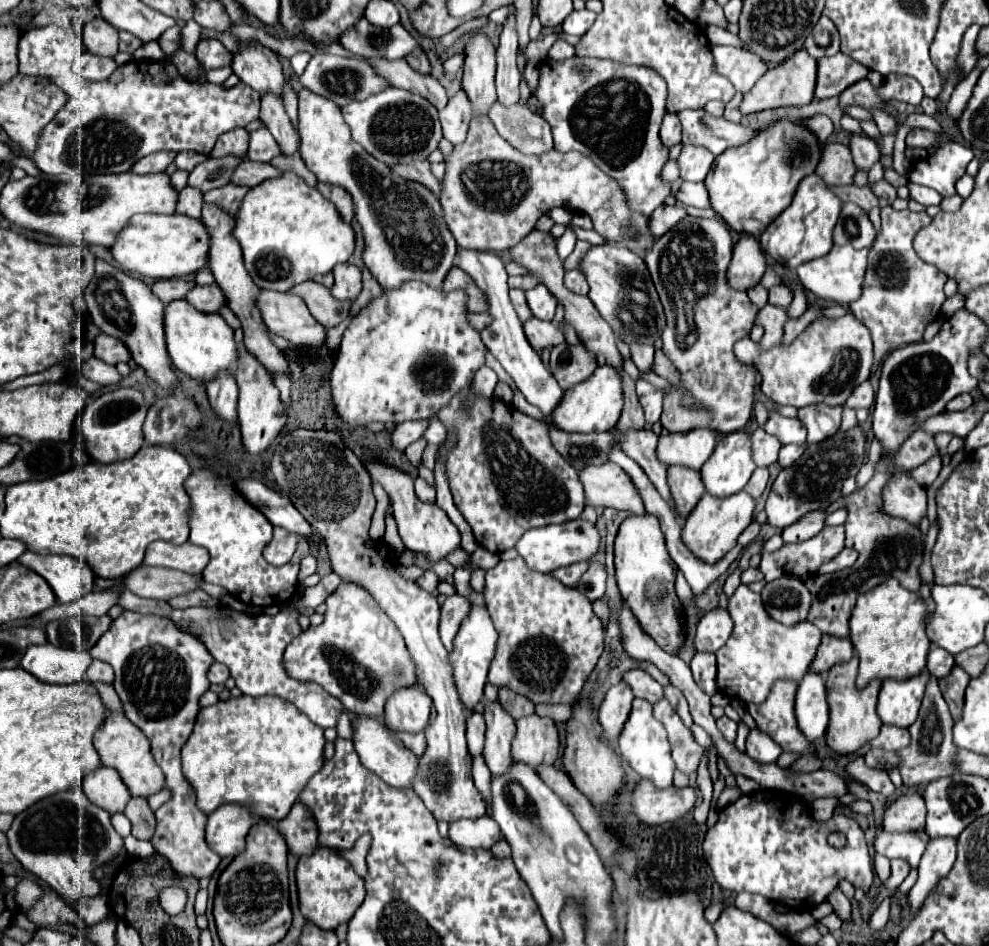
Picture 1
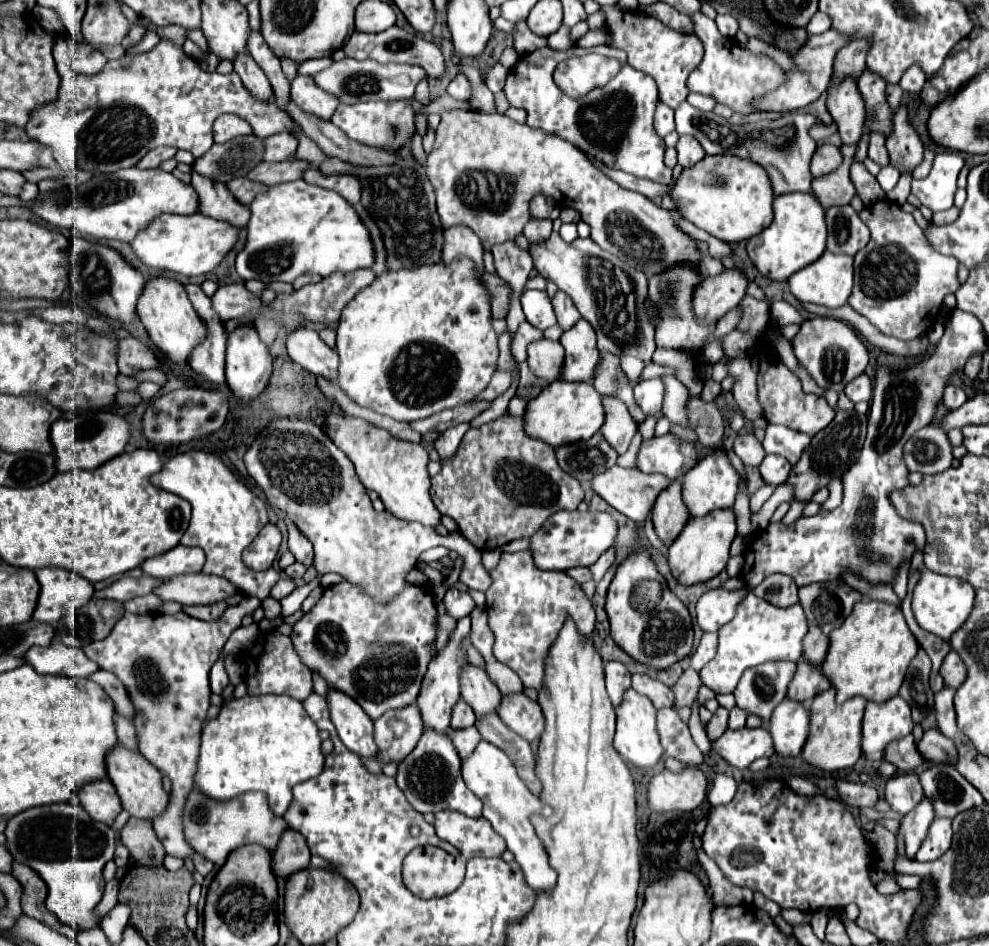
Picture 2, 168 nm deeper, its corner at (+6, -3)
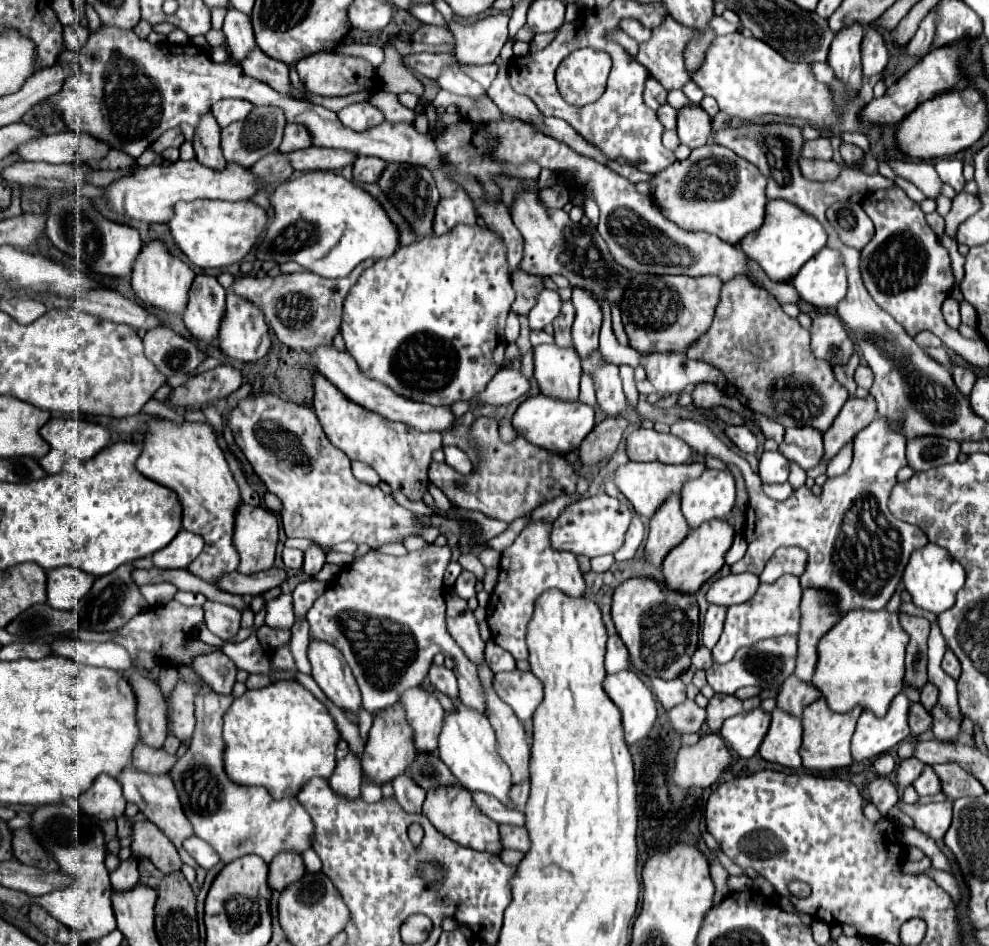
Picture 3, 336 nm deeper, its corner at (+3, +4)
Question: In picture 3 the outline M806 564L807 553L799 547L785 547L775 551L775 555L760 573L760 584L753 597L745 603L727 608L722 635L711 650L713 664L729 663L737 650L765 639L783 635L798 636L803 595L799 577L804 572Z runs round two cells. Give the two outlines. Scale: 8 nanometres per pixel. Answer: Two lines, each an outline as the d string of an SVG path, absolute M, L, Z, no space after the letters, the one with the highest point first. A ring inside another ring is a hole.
M785 547L775 551L775 555L768 561L760 573L761 583L771 584L784 575L800 577L807 564L807 553L799 547Z
M792 574L784 575L771 584L760 582L758 590L750 600L727 608L722 635L711 650L713 664L729 663L737 650L755 645L756 642L765 639L778 638L783 635L798 636L802 595L801 581L799 577Z

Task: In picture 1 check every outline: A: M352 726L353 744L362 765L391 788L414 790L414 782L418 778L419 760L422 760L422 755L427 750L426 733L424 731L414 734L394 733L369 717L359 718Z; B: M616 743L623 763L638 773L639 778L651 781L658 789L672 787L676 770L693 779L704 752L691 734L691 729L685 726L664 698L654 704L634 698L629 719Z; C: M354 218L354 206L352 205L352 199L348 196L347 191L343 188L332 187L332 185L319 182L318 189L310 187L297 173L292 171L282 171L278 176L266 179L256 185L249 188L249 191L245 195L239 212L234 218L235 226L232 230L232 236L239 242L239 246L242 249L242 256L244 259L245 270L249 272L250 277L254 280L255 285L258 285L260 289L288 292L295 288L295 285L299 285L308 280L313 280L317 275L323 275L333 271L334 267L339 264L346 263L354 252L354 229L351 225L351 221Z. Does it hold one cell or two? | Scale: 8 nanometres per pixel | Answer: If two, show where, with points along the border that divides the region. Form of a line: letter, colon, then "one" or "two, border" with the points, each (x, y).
A: two, border (395, 733), (404, 744), (421, 756)
B: two, border (652, 704), (651, 712), (665, 730), (671, 749), (671, 758), (676, 769)
C: two, border (318, 189), (331, 203), (340, 218), (345, 223), (350, 224)

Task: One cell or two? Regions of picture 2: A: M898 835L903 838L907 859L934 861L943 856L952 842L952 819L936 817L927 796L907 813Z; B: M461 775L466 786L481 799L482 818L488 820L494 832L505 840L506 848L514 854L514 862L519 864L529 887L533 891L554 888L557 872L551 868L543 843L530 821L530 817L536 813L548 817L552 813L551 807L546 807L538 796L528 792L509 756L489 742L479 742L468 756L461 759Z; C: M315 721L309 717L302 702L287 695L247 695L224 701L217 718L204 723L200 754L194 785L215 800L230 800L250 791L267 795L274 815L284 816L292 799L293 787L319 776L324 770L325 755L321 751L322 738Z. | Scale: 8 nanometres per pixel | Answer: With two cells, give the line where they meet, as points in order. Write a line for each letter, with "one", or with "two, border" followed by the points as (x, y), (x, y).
A: two, border (936, 817), (929, 824), (921, 839), (914, 859)
B: one
C: one

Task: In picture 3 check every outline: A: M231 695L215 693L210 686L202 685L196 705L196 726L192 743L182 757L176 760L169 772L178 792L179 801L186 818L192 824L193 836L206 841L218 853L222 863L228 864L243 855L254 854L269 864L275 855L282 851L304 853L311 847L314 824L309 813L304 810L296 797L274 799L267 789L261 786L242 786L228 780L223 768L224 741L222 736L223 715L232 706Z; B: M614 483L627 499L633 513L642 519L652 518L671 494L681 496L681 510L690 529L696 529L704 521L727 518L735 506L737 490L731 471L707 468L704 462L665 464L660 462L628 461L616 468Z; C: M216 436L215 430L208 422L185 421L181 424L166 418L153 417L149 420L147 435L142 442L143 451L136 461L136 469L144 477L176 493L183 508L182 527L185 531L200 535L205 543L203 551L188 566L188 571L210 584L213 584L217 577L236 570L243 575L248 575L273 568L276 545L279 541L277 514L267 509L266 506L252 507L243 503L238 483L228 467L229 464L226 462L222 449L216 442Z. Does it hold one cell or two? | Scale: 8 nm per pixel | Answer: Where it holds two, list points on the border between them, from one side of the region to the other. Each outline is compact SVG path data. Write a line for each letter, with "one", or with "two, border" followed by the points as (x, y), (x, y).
A: one
B: two, border (707, 468), (696, 478), (688, 480), (681, 487), (679, 494)
C: two, border (243, 503), (235, 514), (232, 533), (232, 544), (239, 556), (238, 569)

